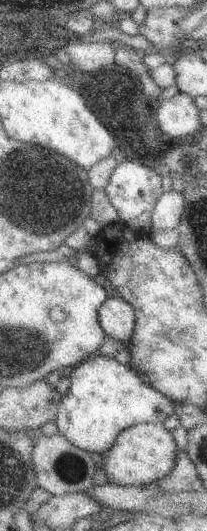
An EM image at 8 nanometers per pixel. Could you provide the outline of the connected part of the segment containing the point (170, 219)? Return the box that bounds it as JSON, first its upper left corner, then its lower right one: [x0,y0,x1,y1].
[154,189,187,232]

